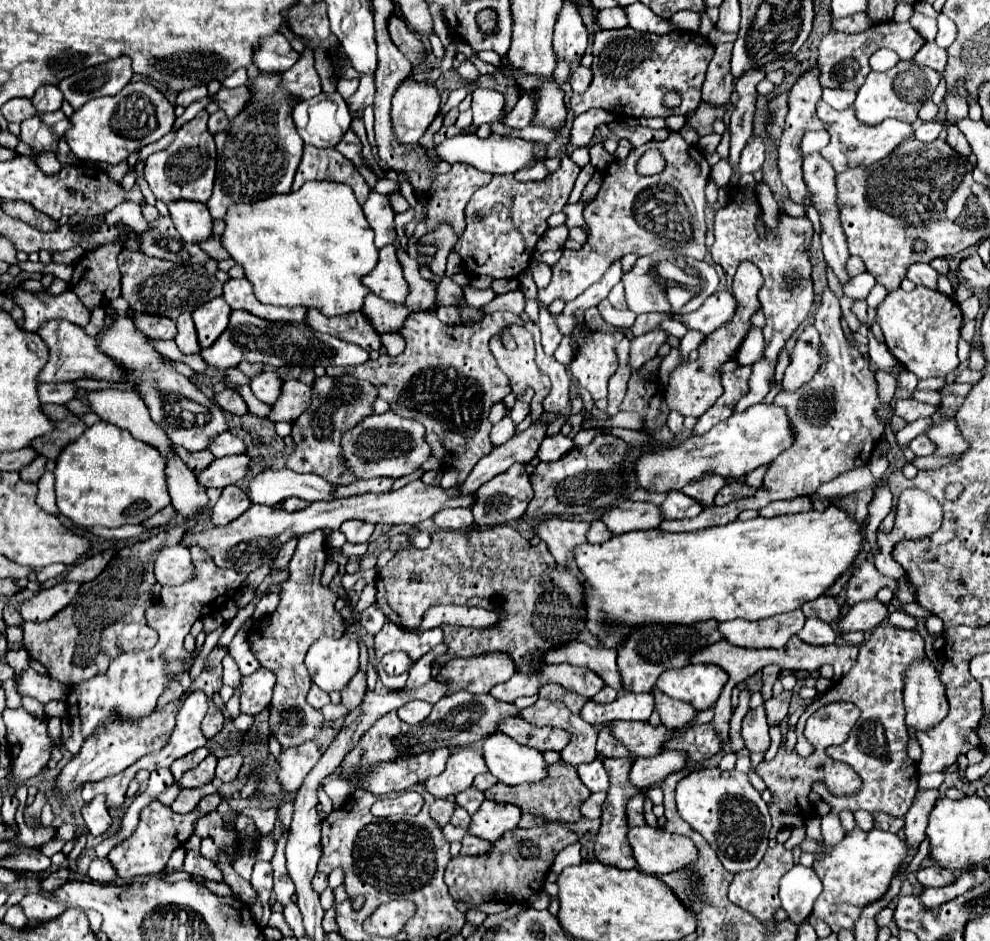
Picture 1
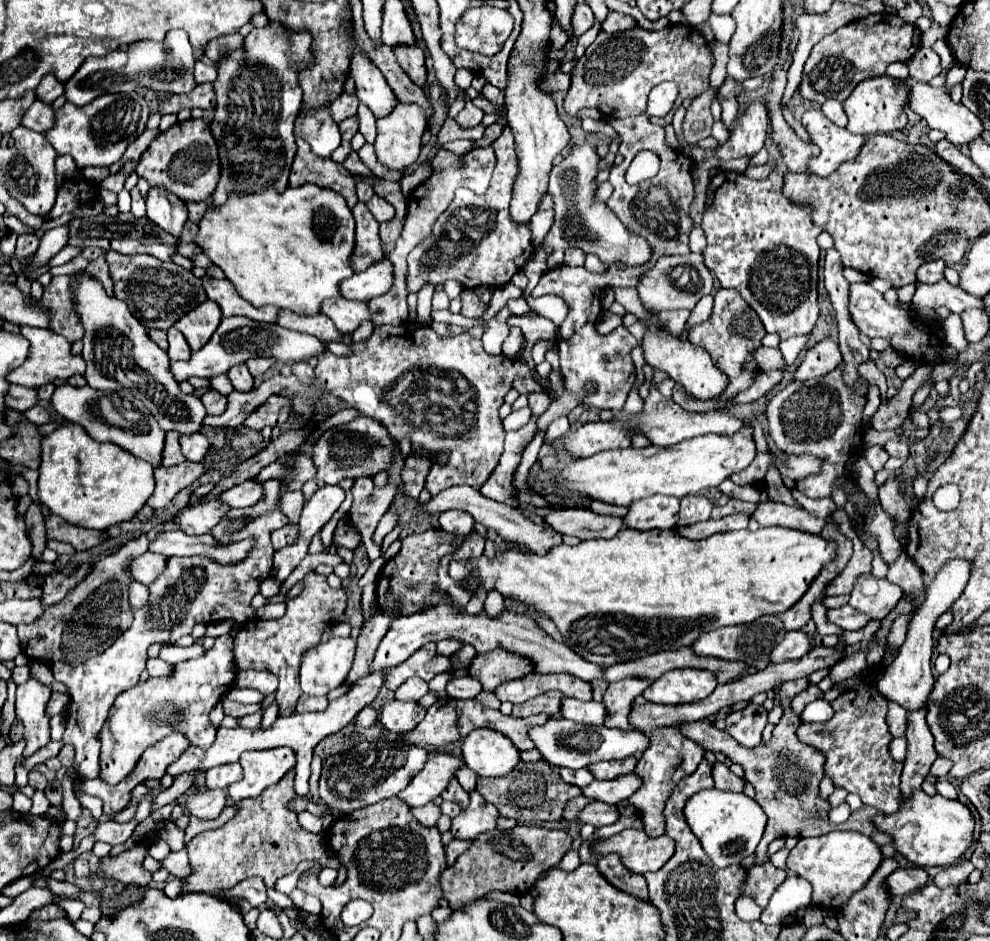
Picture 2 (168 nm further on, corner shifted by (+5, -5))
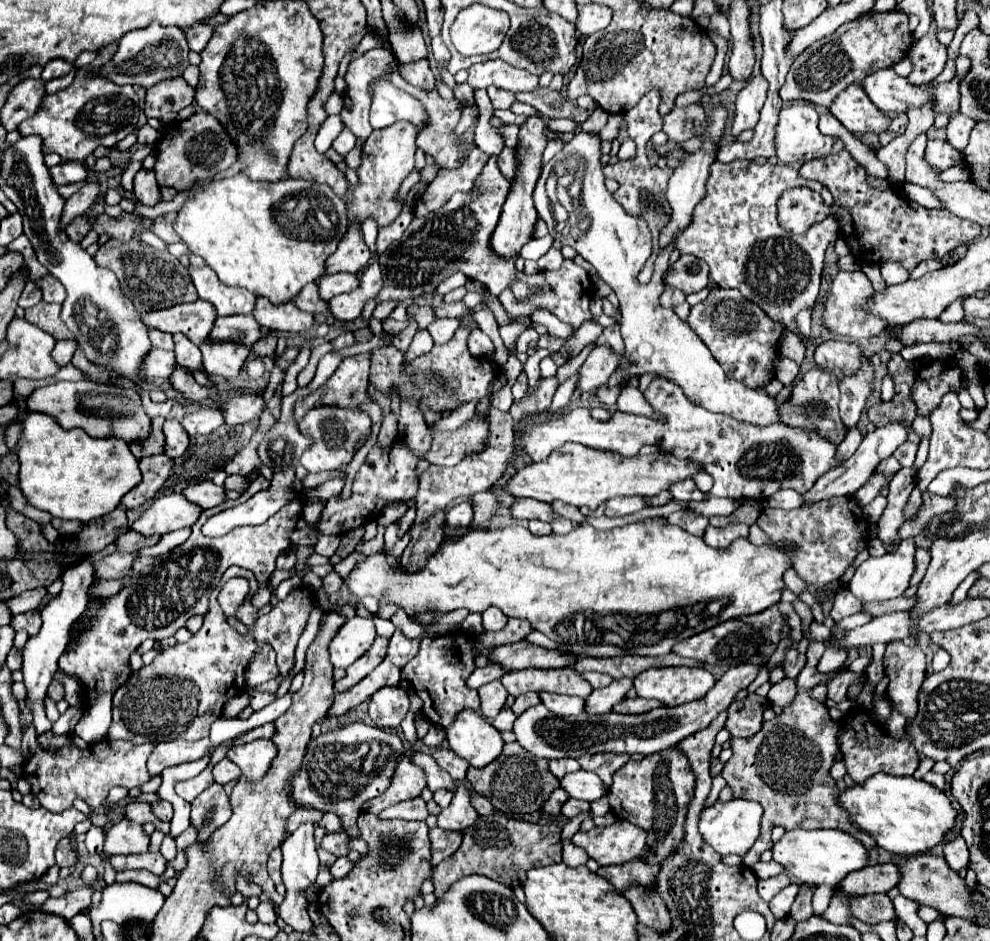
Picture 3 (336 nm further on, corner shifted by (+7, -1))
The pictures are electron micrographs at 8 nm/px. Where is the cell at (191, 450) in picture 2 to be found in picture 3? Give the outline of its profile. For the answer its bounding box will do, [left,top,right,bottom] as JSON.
[163,418,189,458]

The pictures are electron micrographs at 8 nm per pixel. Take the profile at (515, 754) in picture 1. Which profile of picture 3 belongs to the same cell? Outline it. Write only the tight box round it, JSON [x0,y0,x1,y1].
[447,710,503,768]

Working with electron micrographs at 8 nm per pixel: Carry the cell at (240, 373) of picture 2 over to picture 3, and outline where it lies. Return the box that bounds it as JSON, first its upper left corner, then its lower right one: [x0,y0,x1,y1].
[201,340,249,378]

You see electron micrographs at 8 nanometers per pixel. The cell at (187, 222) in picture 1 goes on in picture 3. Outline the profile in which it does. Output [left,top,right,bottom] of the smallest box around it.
[133,170,161,206]

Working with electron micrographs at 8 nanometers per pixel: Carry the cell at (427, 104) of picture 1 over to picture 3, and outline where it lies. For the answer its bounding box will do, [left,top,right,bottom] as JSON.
[347,120,417,226]

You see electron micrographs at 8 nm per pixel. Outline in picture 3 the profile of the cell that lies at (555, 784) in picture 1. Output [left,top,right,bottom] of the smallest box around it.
[467,742,559,814]

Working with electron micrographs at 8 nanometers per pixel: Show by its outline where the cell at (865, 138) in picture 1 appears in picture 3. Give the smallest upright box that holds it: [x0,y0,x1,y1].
[777,104,835,164]

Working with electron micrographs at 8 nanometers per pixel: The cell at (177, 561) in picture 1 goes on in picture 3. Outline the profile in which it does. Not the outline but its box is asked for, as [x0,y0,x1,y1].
[93,552,135,578]

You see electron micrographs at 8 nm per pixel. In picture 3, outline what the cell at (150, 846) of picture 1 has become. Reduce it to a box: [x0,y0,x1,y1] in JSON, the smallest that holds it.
[115,870,161,888]

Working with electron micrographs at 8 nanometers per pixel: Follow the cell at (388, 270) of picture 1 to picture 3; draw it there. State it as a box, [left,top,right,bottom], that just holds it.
[319,274,359,300]

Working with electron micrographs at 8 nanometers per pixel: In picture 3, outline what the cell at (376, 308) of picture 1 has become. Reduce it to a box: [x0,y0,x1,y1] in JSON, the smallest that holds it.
[295,284,331,314]

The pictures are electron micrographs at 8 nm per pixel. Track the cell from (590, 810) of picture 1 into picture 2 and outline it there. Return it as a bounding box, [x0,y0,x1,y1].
[563,796,593,820]

